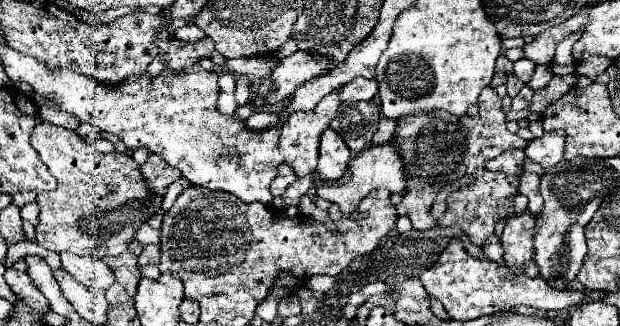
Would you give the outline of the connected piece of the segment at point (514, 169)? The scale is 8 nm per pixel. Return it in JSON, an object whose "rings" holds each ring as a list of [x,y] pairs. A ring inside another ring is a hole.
{"rings":[[[509,149],[509,151],[501,153],[499,157],[487,161],[485,167],[489,171],[501,171],[501,173],[507,173],[507,175],[521,175],[523,163],[525,163],[523,149]]]}

